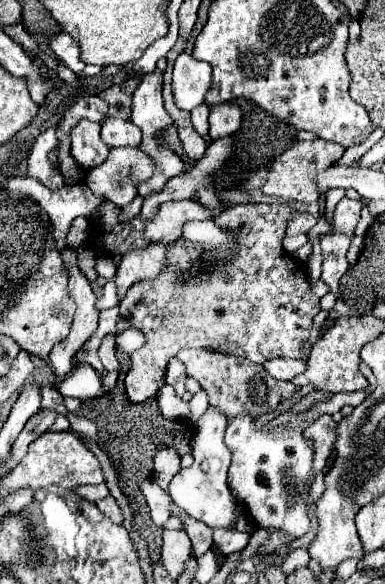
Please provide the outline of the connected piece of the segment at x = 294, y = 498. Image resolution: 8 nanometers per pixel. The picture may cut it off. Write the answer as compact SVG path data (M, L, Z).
M284 406L282 412L290 410L290 418L286 424L290 434L288 436L272 436L274 426L260 426L256 420L248 418L248 414L240 414L232 420L228 420L226 428L226 446L232 452L232 464L228 472L228 484L232 492L236 494L236 500L246 506L246 510L252 514L252 520L256 526L262 528L280 528L288 534L288 544L300 536L304 536L310 530L310 518L308 518L308 476L312 468L312 448L304 440L304 430L308 424L300 420L304 412L292 412L292 406Z

